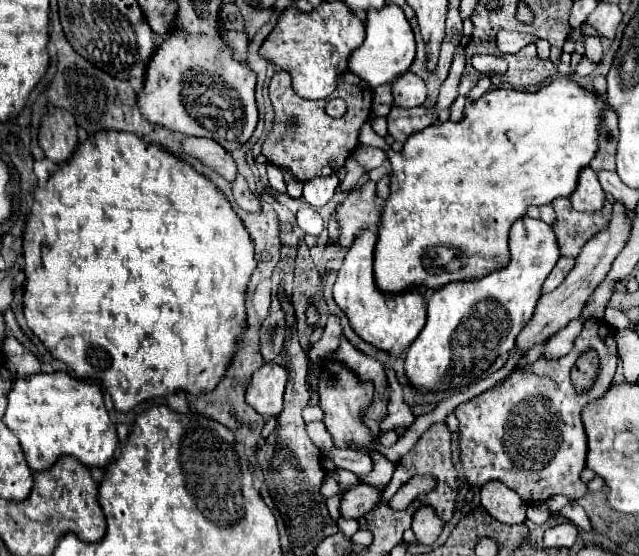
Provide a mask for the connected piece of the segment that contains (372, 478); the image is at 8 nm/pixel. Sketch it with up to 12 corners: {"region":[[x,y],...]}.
{"region":[[369,451],[373,471],[363,481],[377,487],[387,487],[395,465],[377,451]]}

